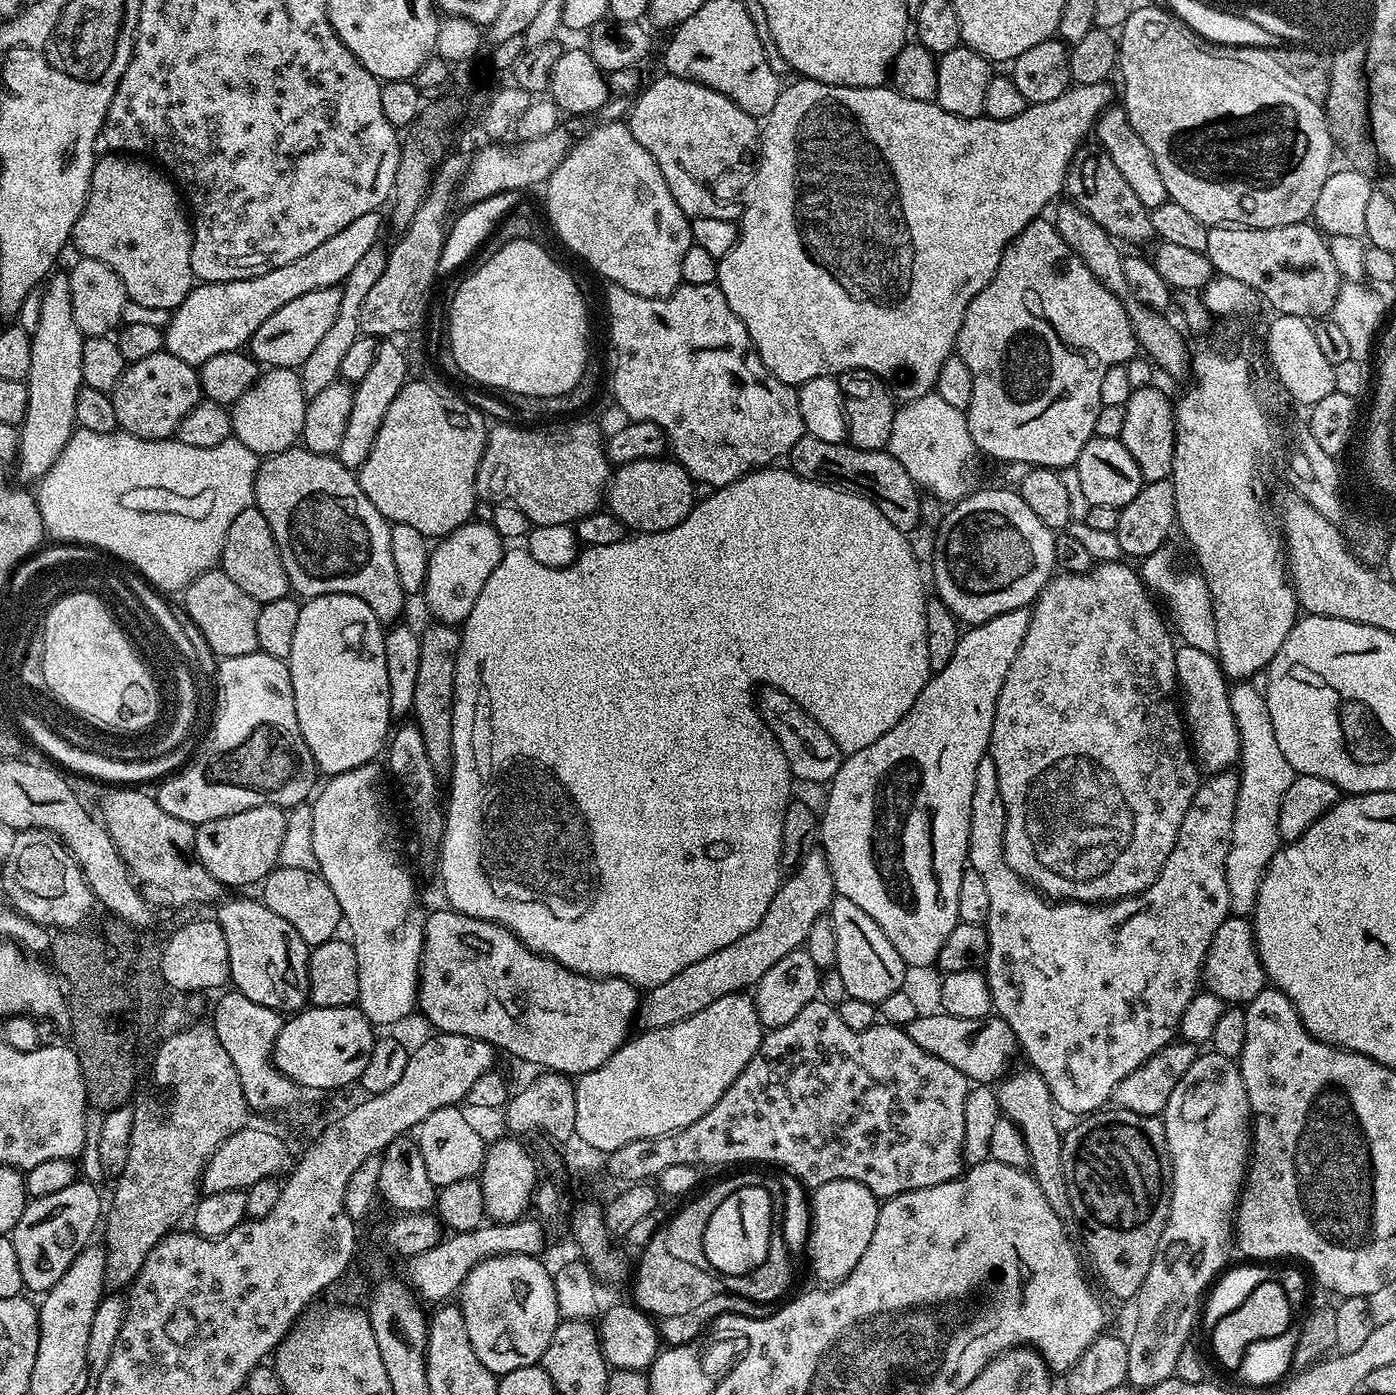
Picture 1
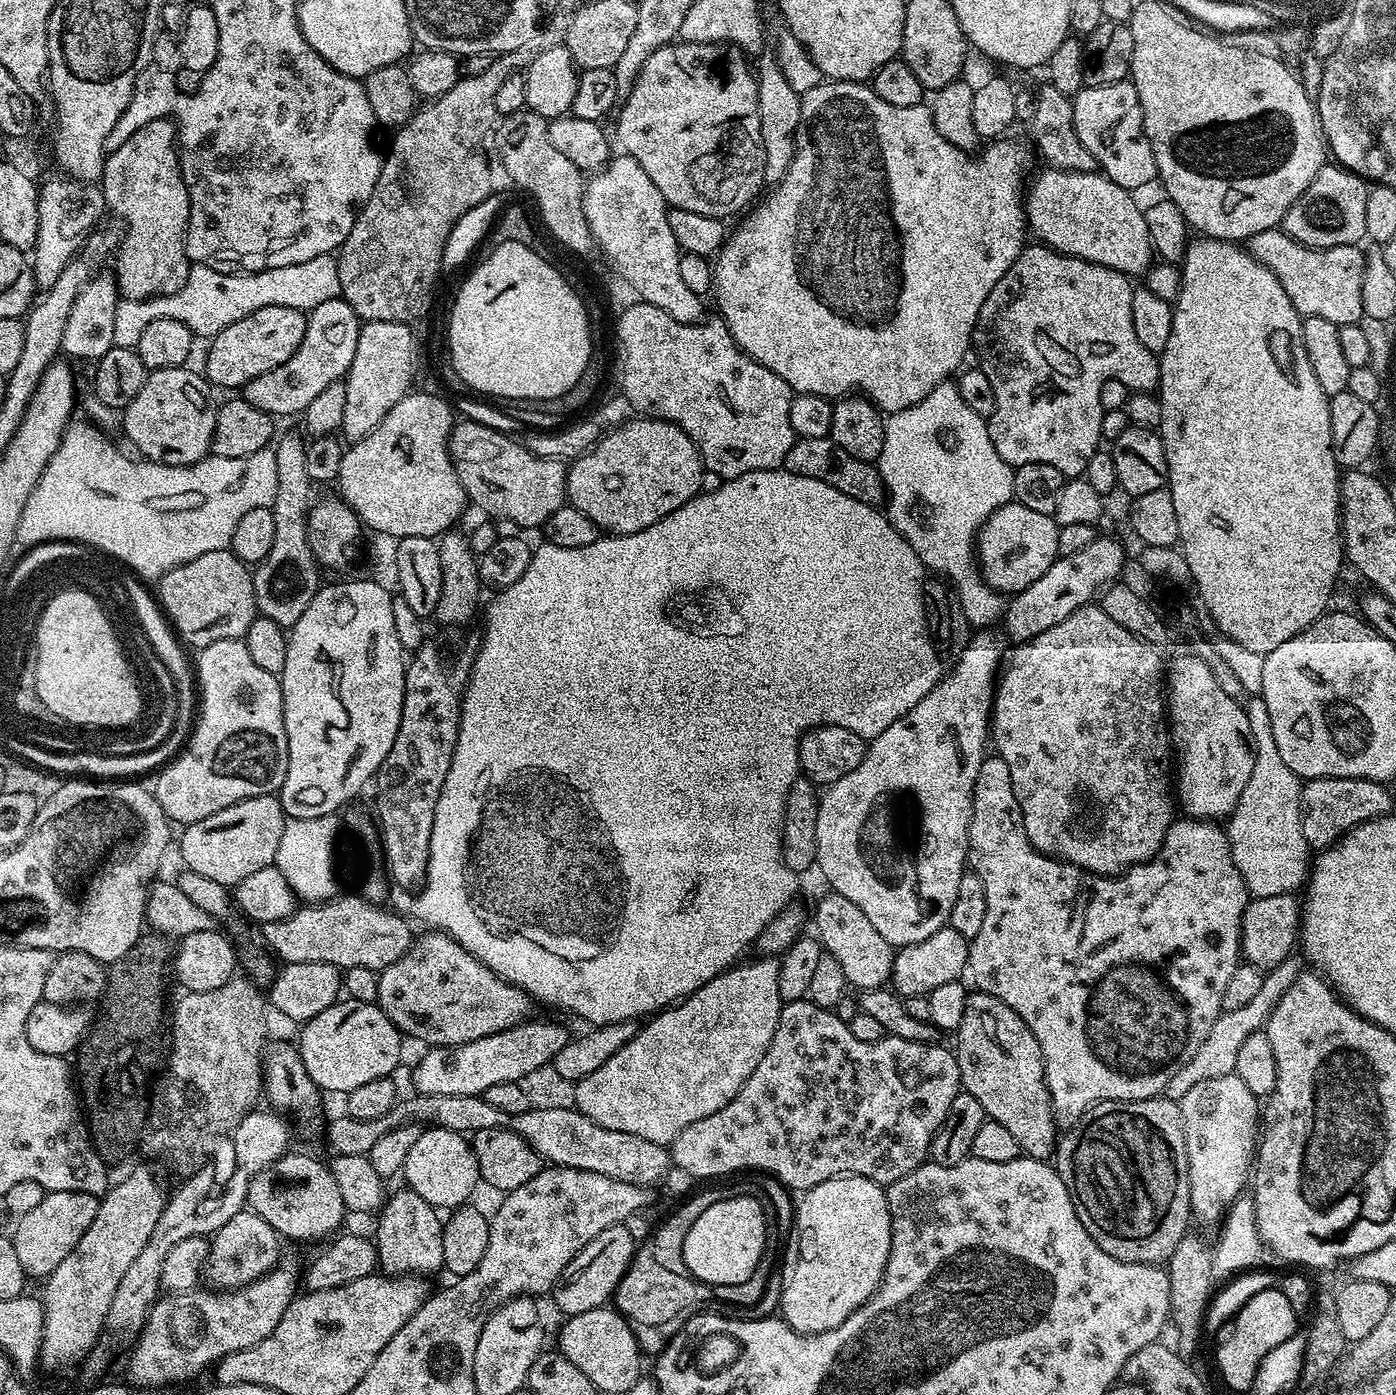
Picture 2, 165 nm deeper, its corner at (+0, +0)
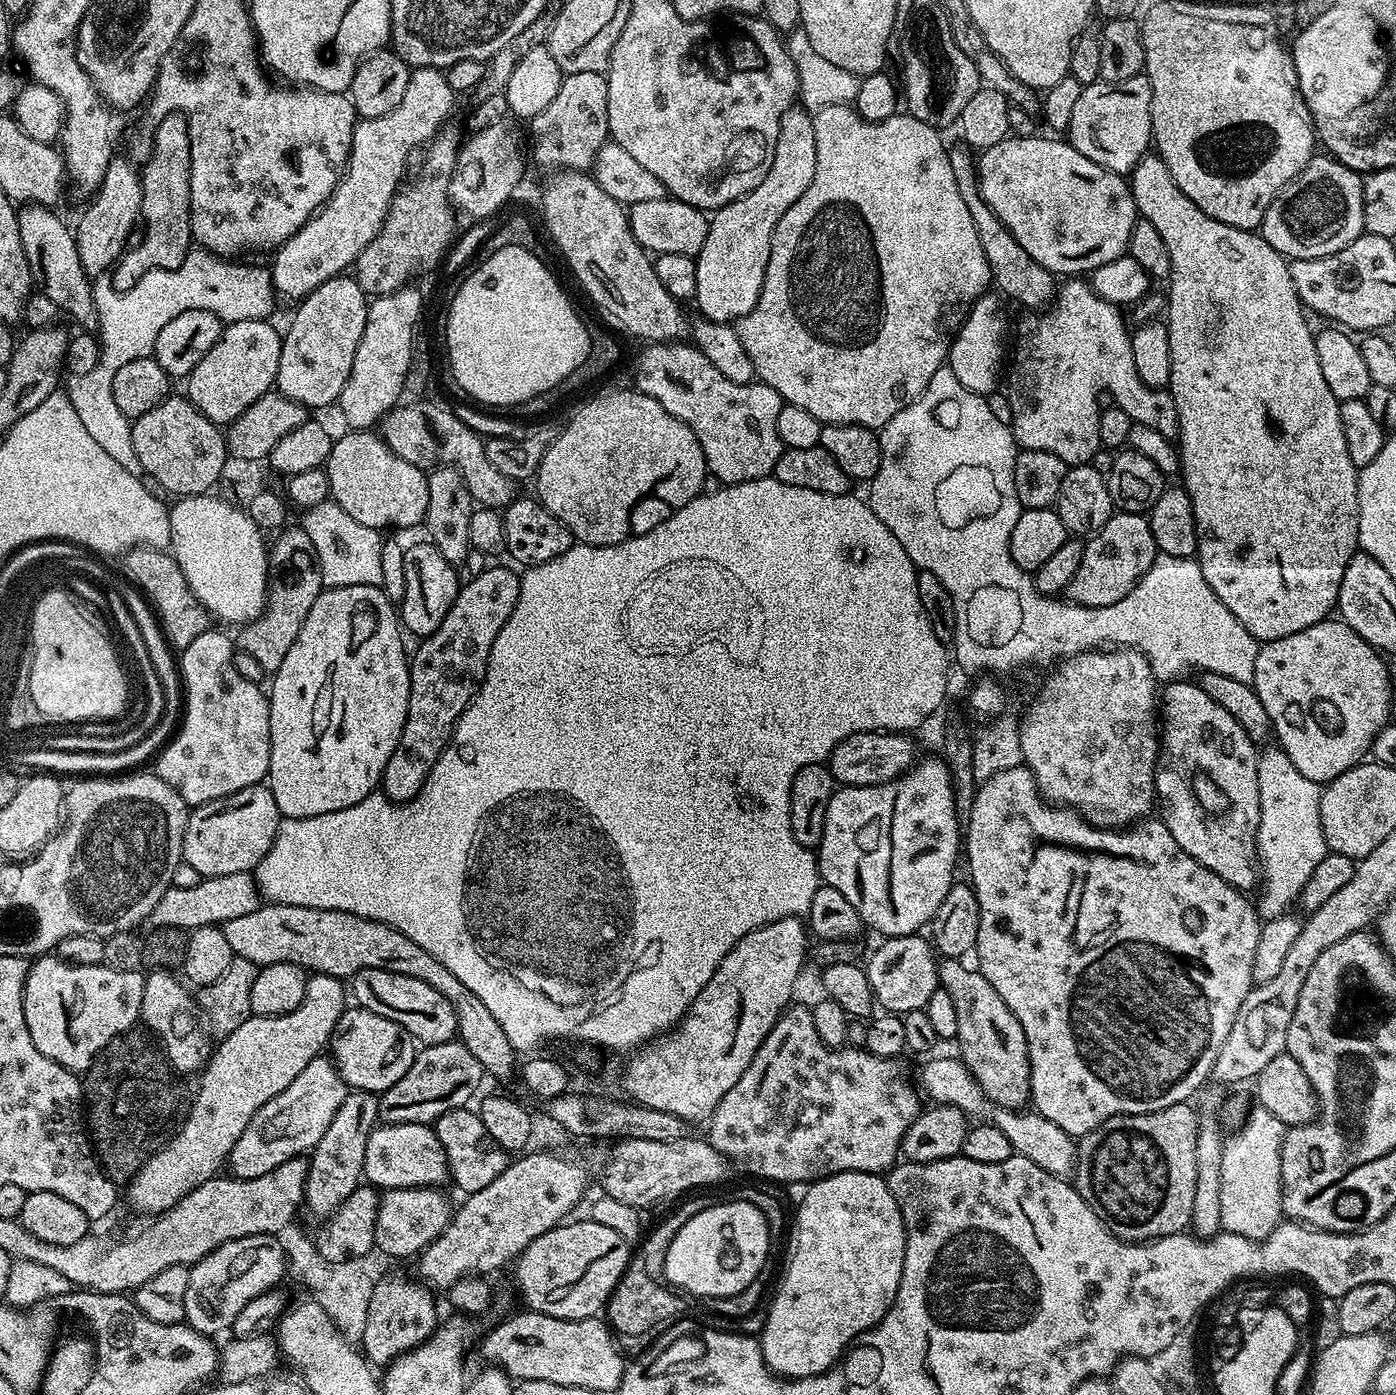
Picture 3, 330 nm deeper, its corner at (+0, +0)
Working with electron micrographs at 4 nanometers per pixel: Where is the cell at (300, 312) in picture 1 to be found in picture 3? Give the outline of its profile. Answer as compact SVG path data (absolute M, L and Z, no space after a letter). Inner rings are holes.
M262 319L243 320L227 325L221 331L218 342L206 354L206 358L202 358L202 362L198 362L198 366L194 366L194 370L186 377L187 399L191 400L192 405L203 416L210 418L216 424L221 426L231 424L238 418L238 414L242 414L242 410L246 410L251 404L258 402L258 398L262 398L262 394L269 392L275 385L282 336L281 333L276 333L274 325L268 323L272 322Z

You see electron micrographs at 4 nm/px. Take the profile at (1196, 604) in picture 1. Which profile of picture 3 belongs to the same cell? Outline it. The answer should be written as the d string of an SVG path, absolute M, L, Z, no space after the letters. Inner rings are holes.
M1273 746L1259 753L1256 769L1258 770L1258 798L1260 799L1260 821L1256 831L1256 859L1258 872L1262 877L1264 893L1260 900L1255 901L1256 913L1261 921L1273 920L1285 915L1291 904L1295 905L1300 899L1300 891L1310 882L1310 874L1314 874L1314 866L1322 862L1322 858L1328 855L1328 844L1322 834L1320 825L1320 793L1321 785L1315 784L1306 774L1298 771L1298 766L1290 762L1290 758L1283 748Z

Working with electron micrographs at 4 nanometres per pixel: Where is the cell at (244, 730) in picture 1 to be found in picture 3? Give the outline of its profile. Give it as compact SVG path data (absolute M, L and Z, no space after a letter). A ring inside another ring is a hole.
M209 630L198 634L198 638L194 638L194 642L190 642L190 646L186 646L178 656L178 671L182 677L182 688L186 693L186 707L182 712L182 719L178 724L178 731L169 739L168 743L160 749L154 760L154 771L157 776L162 778L162 782L166 782L174 790L178 790L178 794L189 806L205 804L211 800L217 800L223 796L234 794L238 790L246 790L246 786L254 786L261 783L268 775L268 767L270 766L270 710L268 709L268 696L265 689L261 685L254 682L246 682L246 678L242 678L242 674L238 674L238 670L232 661L234 651L233 637L227 636L224 632L215 632Z

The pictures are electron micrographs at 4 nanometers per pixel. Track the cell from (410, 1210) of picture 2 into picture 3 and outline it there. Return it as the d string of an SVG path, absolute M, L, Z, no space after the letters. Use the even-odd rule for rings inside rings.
M385 1274L374 1288L370 1297L369 1310L366 1314L366 1328L362 1341L362 1352L369 1364L373 1366L387 1366L398 1359L404 1352L411 1352L413 1348L424 1343L438 1327L436 1320L436 1300L433 1289L419 1279L407 1280L404 1276Z

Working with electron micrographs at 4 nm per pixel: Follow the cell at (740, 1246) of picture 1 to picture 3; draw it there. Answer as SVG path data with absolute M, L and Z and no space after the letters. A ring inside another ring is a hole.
M732 1198L729 1204L709 1203L707 1208L688 1222L675 1234L670 1248L666 1251L665 1266L662 1273L673 1288L689 1297L729 1296L738 1294L738 1290L746 1290L746 1286L757 1283L760 1271L768 1260L768 1220L752 1204Z

